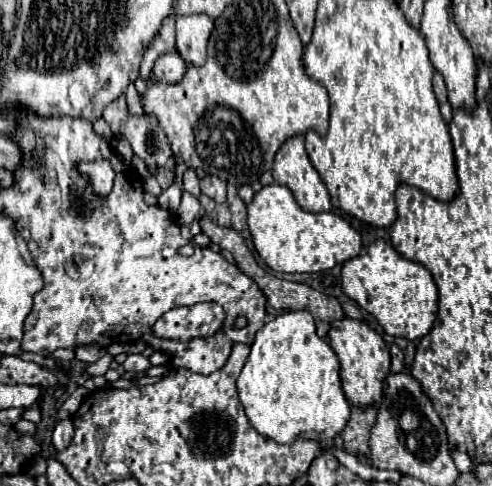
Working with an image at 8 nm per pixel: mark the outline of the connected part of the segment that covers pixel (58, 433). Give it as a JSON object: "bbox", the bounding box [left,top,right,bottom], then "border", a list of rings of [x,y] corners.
{"bbox":[53,419,73,451],"border":[[[65,419],[65,421],[59,421],[53,429],[53,445],[57,451],[63,451],[71,445],[73,441],[73,423],[71,419]]]}

